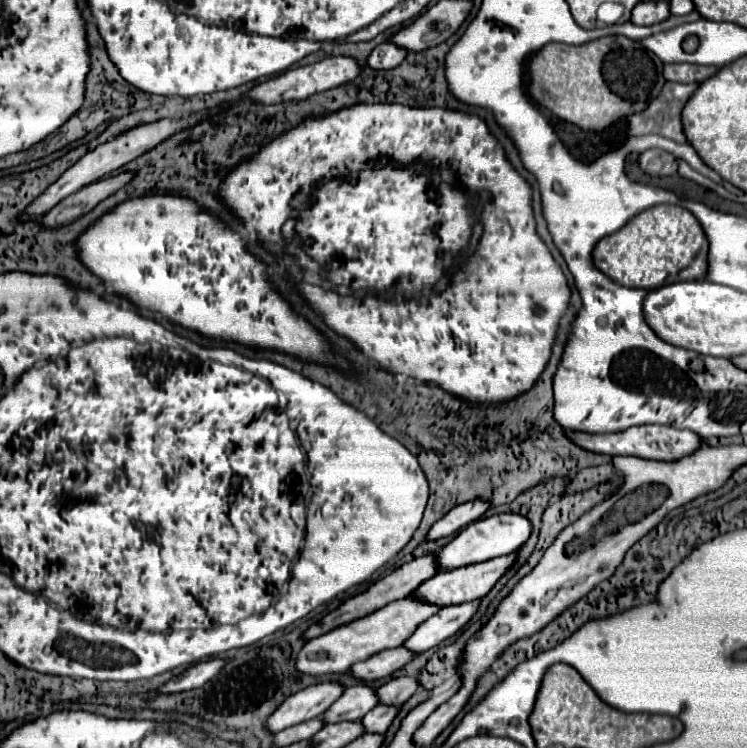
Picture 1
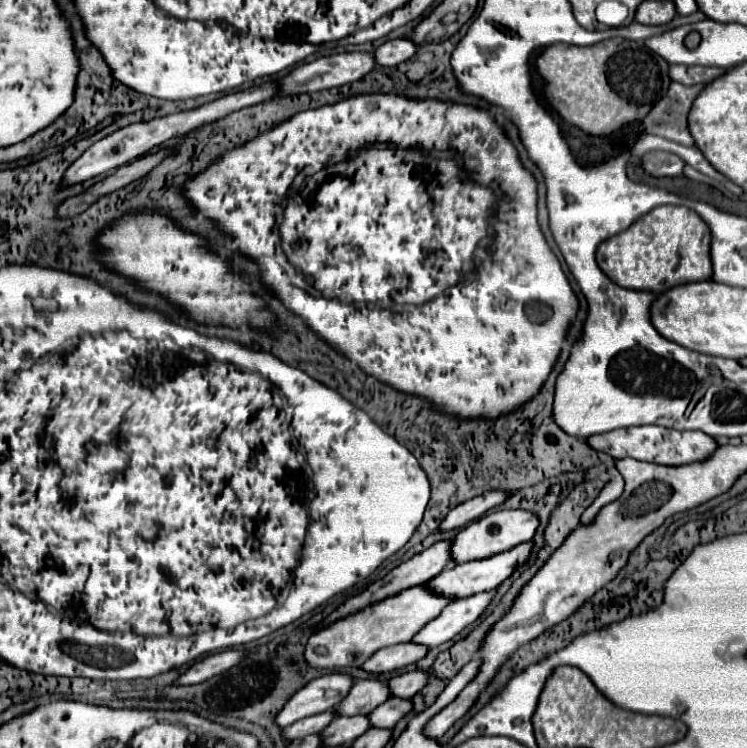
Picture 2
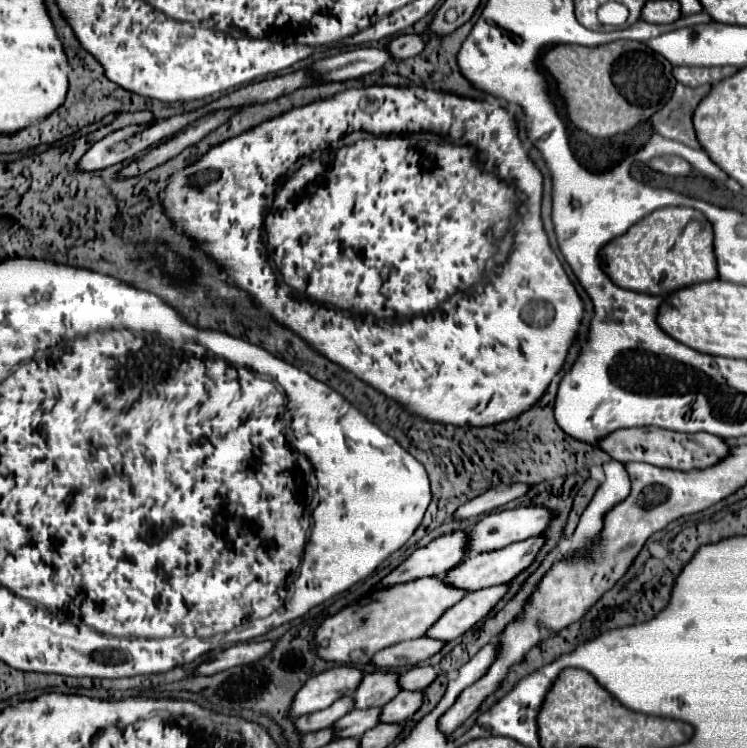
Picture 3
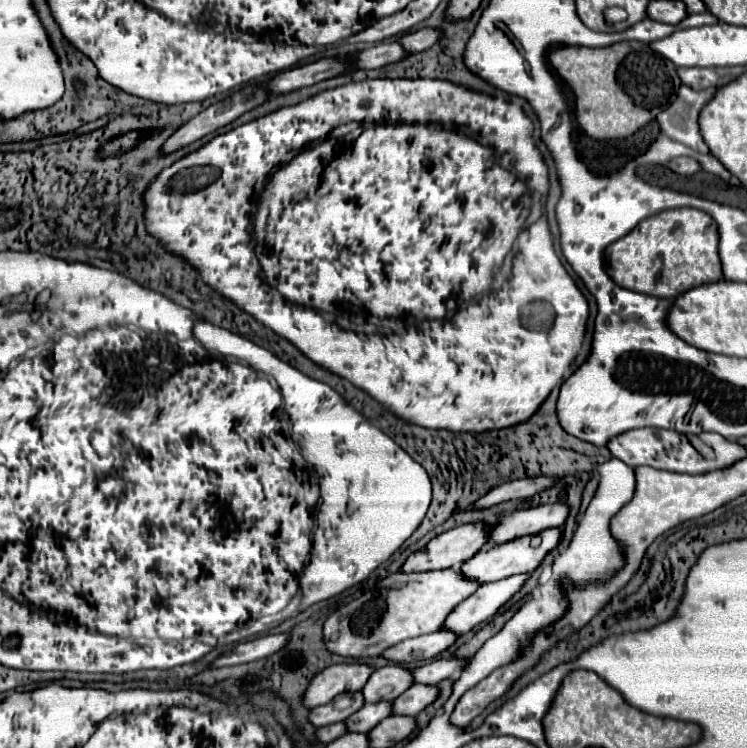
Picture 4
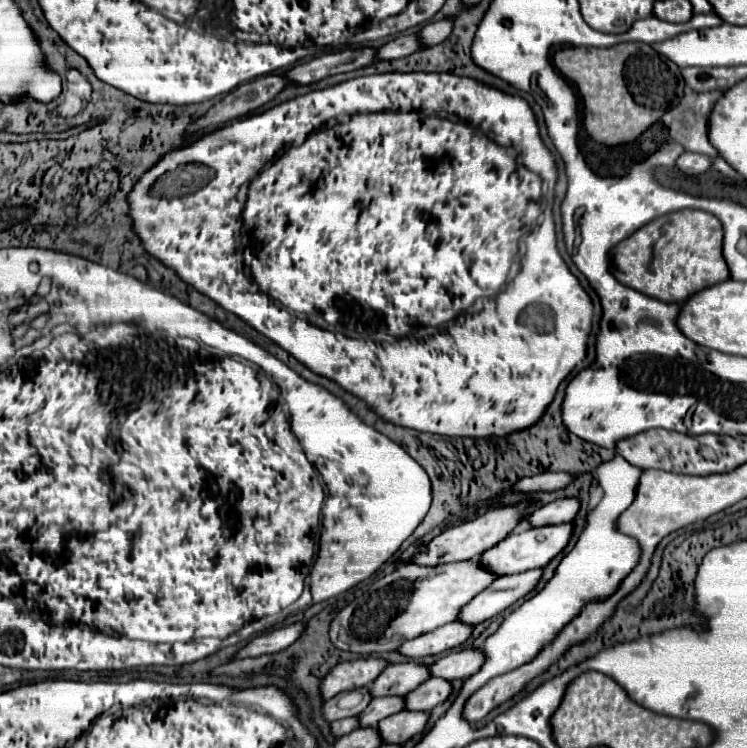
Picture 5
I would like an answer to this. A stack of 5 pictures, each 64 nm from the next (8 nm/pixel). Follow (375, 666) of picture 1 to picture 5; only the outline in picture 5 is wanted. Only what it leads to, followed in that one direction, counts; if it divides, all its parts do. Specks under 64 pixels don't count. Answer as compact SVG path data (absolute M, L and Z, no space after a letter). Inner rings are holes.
M454 620L452 624L444 624L444 628L436 628L436 632L406 640L398 650L408 658L424 658L462 646L472 636L472 632L474 624L462 624L462 620Z

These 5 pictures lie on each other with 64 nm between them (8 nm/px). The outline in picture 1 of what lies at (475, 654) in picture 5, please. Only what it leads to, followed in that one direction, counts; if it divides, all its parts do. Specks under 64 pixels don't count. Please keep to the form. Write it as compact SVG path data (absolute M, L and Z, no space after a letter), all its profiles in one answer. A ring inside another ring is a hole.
M398 676L388 680L378 688L378 696L382 704L404 704L416 690L420 688L418 678L410 676Z

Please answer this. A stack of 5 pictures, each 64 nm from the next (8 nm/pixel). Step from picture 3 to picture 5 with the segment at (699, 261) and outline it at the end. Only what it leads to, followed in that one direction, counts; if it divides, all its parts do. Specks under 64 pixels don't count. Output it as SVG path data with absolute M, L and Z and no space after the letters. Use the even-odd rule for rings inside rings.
M680 210L660 216L612 248L612 274L624 286L646 296L684 304L692 294L730 280L730 270L722 256L722 234L720 220L704 210Z

